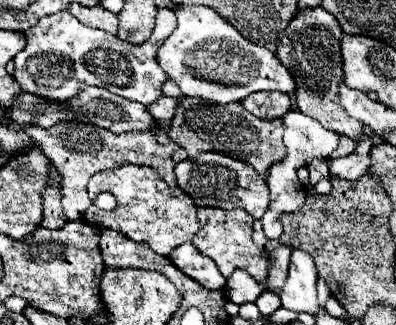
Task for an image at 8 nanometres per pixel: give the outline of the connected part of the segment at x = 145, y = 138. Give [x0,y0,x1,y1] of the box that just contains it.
[23,120,187,220]

